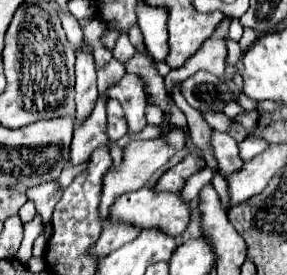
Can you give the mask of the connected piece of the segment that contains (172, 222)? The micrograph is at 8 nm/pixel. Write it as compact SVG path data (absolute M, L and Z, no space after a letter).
M142 187L140 191L132 191L132 193L116 199L116 203L112 205L112 211L110 211L110 221L132 223L140 229L160 227L162 231L166 231L170 235L182 235L190 223L190 201L182 199L182 191L174 191L174 193L160 191L158 193L154 189Z

